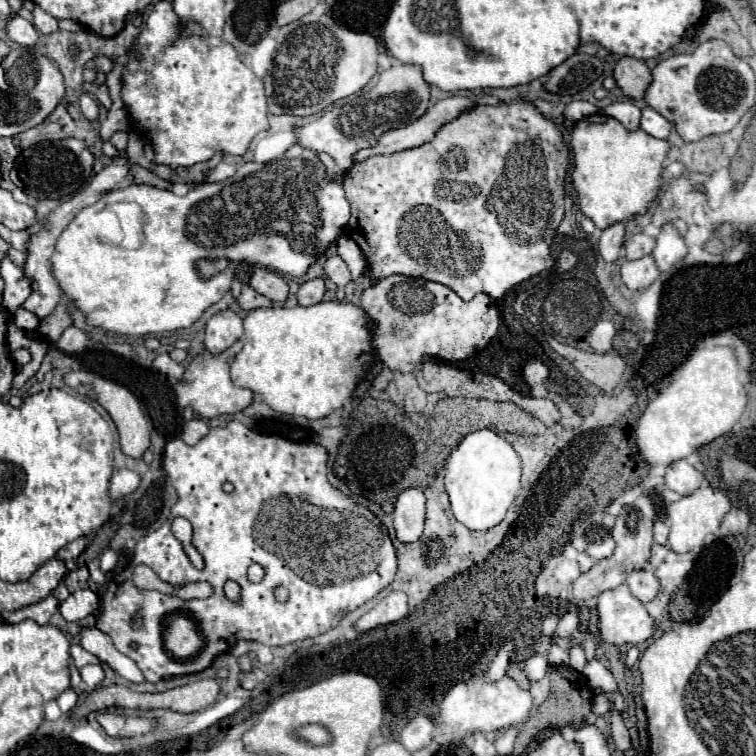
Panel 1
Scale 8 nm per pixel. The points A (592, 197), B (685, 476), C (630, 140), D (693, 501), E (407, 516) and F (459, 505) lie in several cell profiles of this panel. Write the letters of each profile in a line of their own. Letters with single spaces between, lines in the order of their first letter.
A C
B
D
E
F

